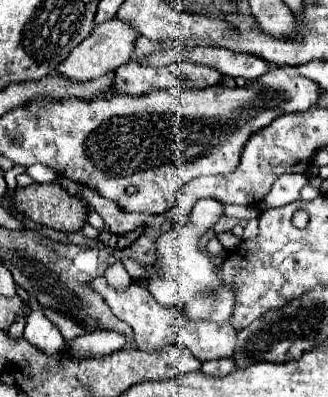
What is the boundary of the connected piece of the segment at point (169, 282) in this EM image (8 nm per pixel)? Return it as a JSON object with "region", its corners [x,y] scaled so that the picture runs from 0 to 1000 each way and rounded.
{"region":[[[610,501],[579,542],[579,557],[561,572],[530,572],[524,582],[482,597],[482,683],[451,698],[451,728],[494,768],[555,768],[567,793],[591,809],[701,809],[713,778],[713,733],[665,713],[652,693],[659,668],[604,632],[604,602],[683,542],[683,516],[665,501]]]}

